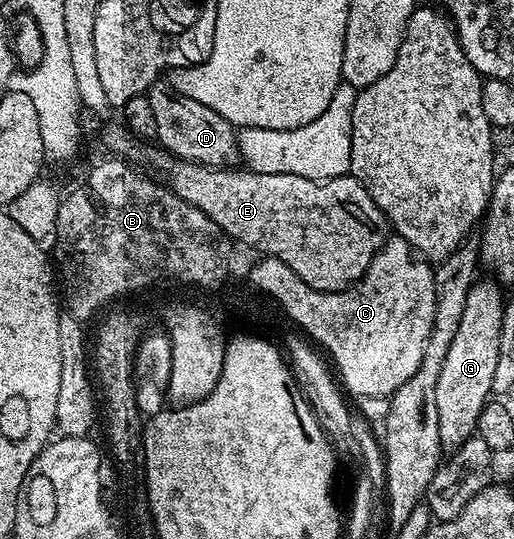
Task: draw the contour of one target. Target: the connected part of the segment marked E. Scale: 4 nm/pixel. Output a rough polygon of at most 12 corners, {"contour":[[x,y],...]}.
{"contour":[[106,127],[226,238],[321,293],[391,233],[351,175],[213,168]]}

